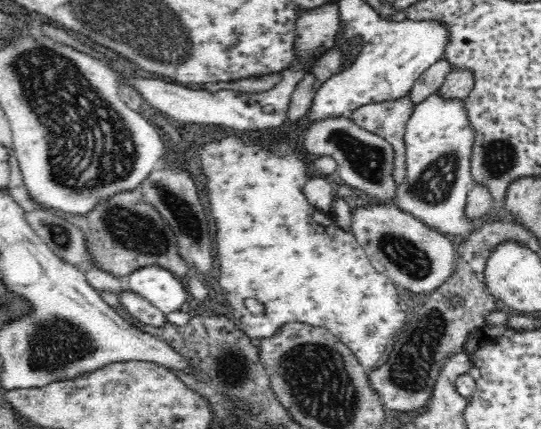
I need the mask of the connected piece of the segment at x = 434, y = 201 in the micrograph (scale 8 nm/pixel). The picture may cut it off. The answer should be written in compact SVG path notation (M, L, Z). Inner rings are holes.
M439 94L427 96L425 101L419 102L414 107L406 123L404 142L406 181L401 184L396 183L395 195L390 200L390 204L442 234L467 236L473 231L473 221L466 219L464 210L467 195L473 187L470 156L474 145L474 135L463 100L445 100Z

